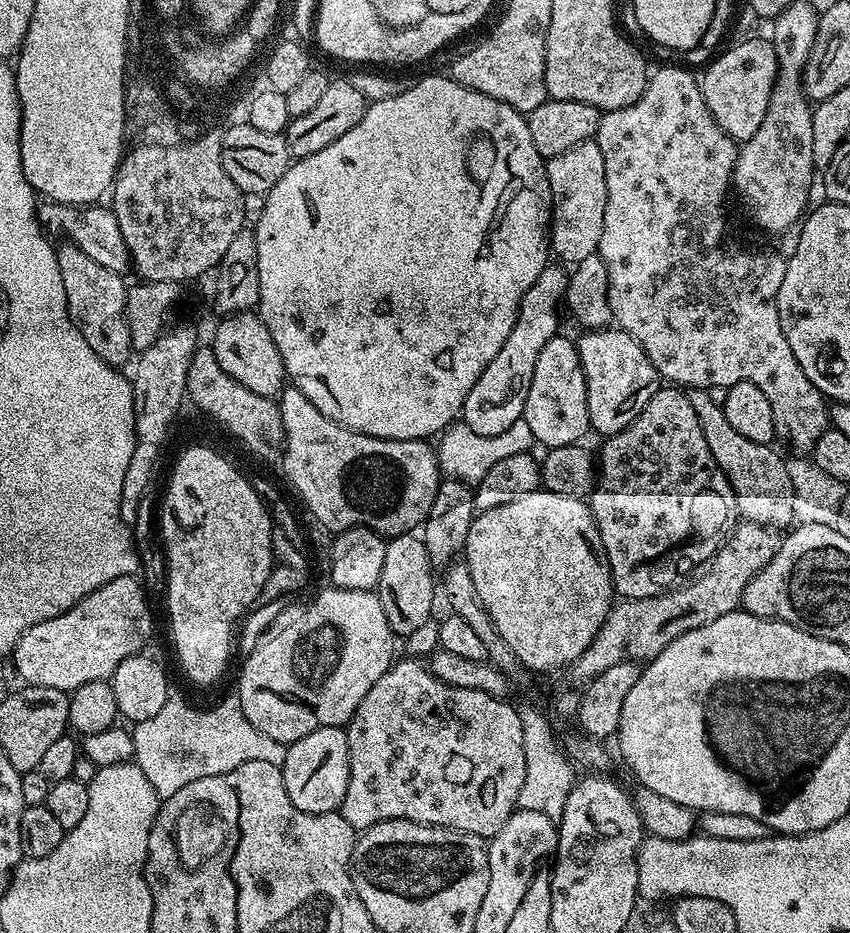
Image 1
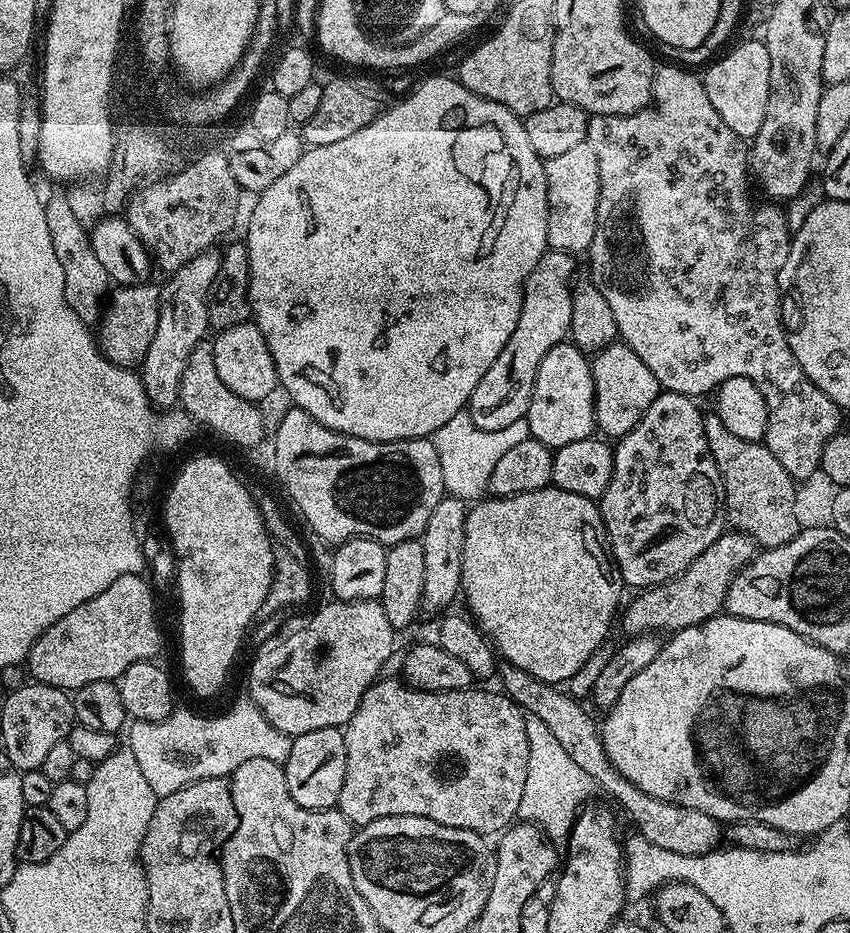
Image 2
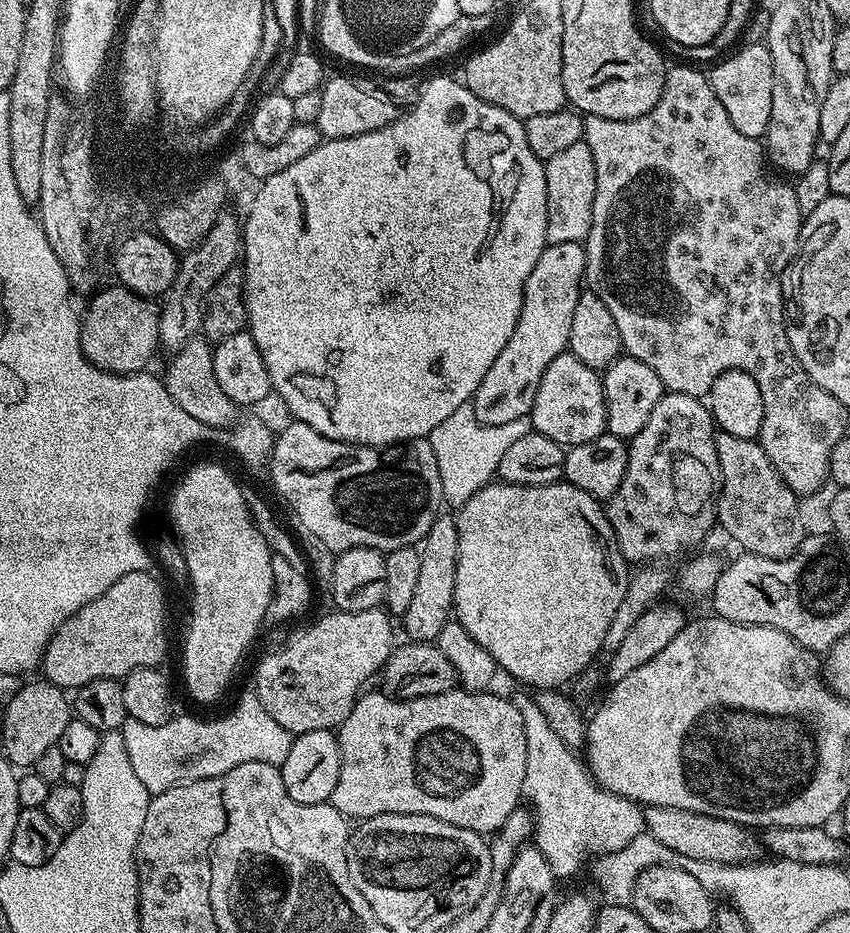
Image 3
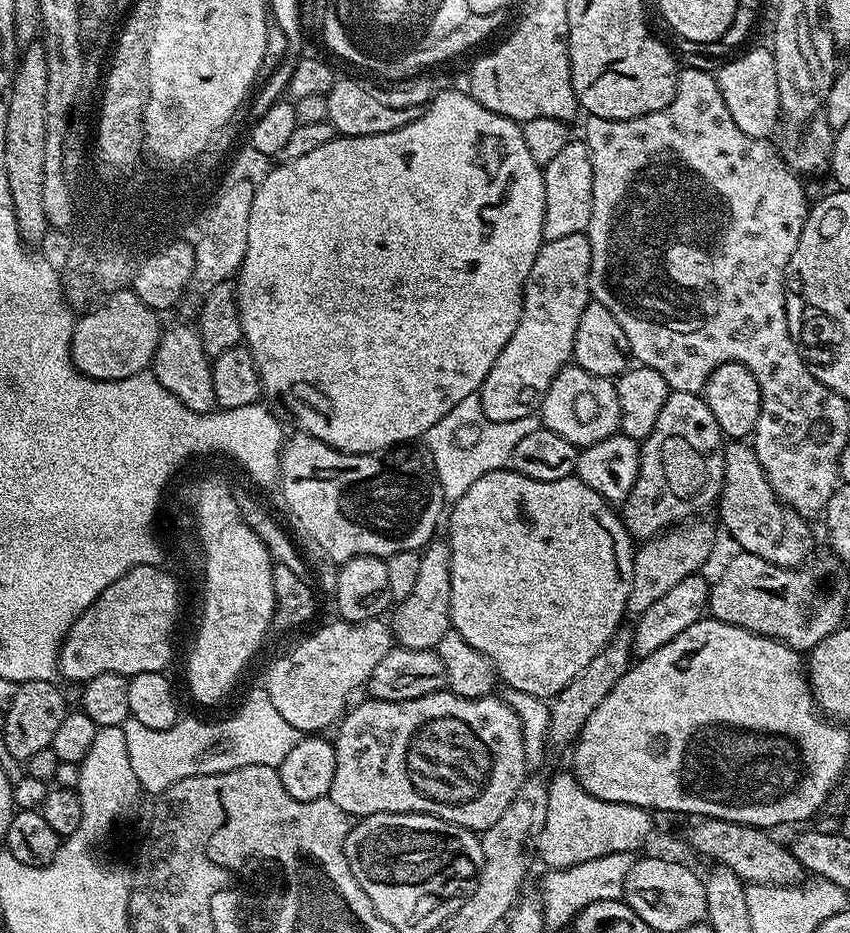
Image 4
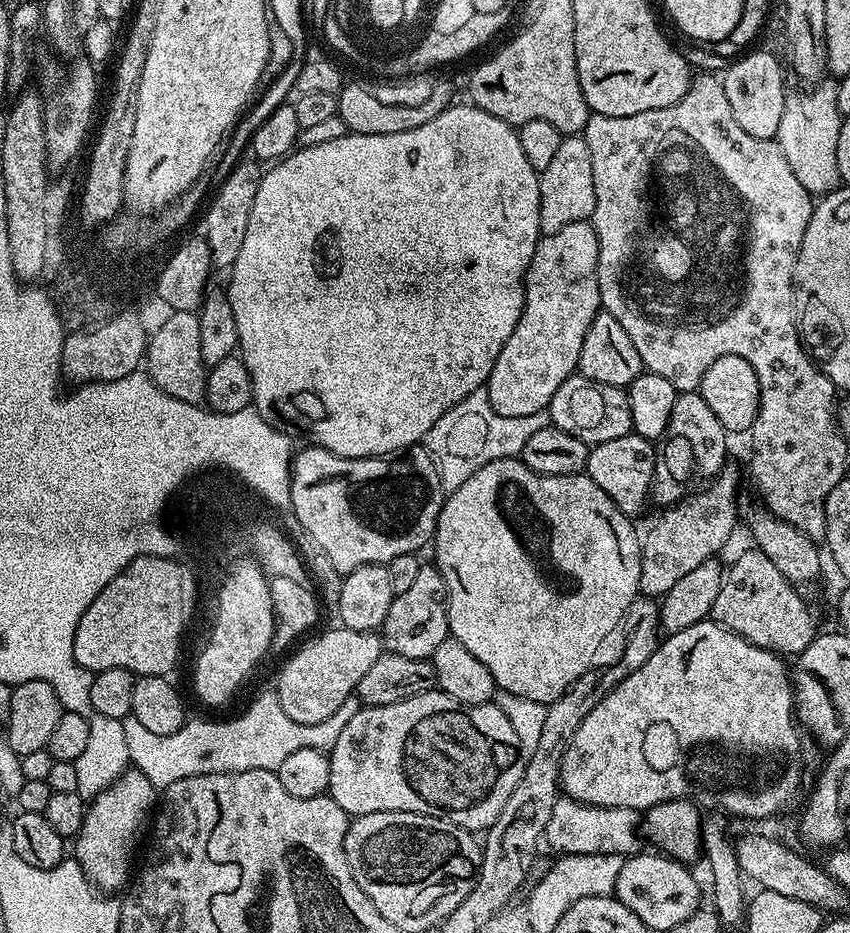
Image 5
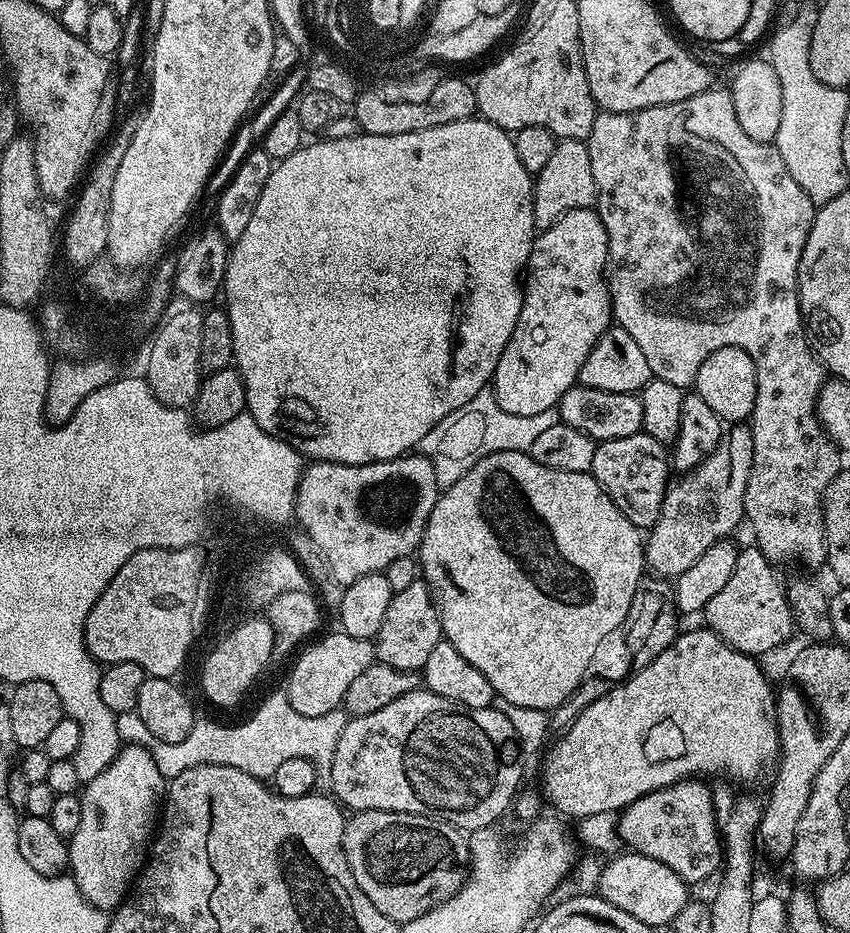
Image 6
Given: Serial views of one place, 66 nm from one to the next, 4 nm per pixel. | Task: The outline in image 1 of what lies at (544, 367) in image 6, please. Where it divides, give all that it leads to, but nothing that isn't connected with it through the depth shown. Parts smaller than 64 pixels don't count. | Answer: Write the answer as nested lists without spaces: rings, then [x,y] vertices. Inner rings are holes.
[[[549,266],[538,274],[534,286],[526,290],[516,315],[514,330],[510,330],[510,338],[502,342],[502,350],[498,350],[494,362],[482,370],[482,378],[478,378],[478,382],[474,382],[474,390],[466,394],[462,422],[470,426],[474,434],[502,434],[502,430],[510,430],[514,422],[522,419],[526,394],[530,394],[530,378],[534,378],[534,362],[538,362],[542,346],[546,346],[546,342],[561,331],[560,308],[562,312],[567,289],[568,272],[560,266]]]

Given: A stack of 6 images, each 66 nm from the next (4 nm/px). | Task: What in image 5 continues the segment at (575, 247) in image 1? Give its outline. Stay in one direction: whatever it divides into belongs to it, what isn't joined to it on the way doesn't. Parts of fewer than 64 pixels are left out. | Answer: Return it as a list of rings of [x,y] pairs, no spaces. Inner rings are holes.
[[[565,135],[554,159],[546,165],[546,170],[542,170],[538,175],[540,177],[538,218],[543,235],[558,234],[558,230],[562,230],[562,226],[570,226],[570,222],[591,221],[596,205],[594,166],[590,163],[590,146],[586,146],[583,135]]]

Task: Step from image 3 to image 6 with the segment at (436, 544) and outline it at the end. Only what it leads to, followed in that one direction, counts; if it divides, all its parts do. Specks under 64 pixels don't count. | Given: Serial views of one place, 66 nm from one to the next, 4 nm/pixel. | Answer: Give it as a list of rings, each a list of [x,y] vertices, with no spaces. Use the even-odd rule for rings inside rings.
[[[418,579],[411,586],[406,586],[406,590],[393,592],[390,607],[382,621],[382,630],[378,630],[374,641],[374,656],[379,663],[403,672],[420,672],[441,638],[440,610],[434,593],[423,579]]]

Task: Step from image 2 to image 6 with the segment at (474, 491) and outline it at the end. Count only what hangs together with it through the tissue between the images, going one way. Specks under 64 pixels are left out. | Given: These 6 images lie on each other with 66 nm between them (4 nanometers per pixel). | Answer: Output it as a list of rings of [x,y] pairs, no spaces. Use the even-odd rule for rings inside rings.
[[[487,387],[478,394],[474,394],[474,398],[470,402],[466,402],[466,406],[446,414],[446,418],[442,418],[442,422],[438,422],[438,426],[434,426],[434,430],[430,430],[430,434],[426,434],[426,438],[422,438],[422,442],[418,445],[418,452],[419,455],[426,456],[432,461],[434,474],[438,478],[441,489],[445,489],[454,486],[454,482],[458,482],[458,478],[466,475],[470,466],[474,466],[474,462],[478,462],[486,454],[494,454],[498,450],[527,452],[528,448],[534,446],[534,441],[547,428],[558,423],[561,423],[561,418],[556,408],[542,410],[542,414],[530,414],[529,416],[526,414],[506,414],[506,410],[502,410],[502,406],[498,406],[491,387]]]

